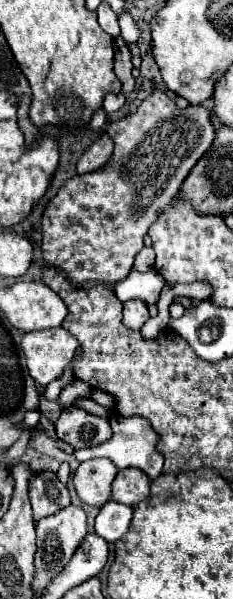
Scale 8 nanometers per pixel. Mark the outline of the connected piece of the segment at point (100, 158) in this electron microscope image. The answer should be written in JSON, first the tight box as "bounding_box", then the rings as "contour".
{"bounding_box":[78,134,114,173],"contour":[[[108,134],[102,135],[80,157],[80,161],[78,161],[78,173],[94,173],[94,171],[100,171],[110,161],[112,149],[114,149],[112,139],[110,139]]]}

